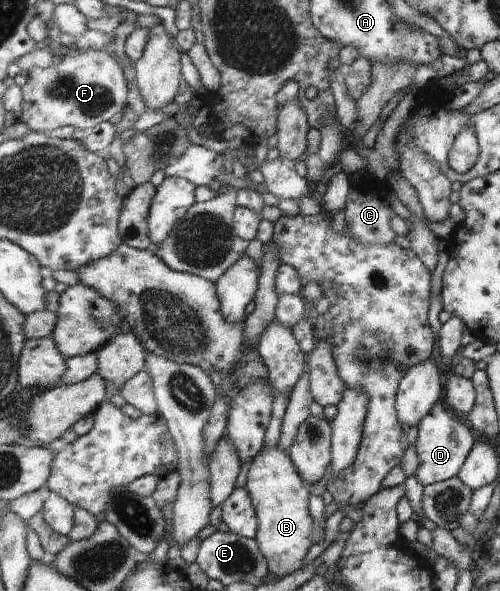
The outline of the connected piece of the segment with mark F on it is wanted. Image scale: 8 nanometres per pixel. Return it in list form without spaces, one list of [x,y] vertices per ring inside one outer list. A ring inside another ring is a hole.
[[[75,44],[64,50],[62,62],[49,69],[31,70],[25,92],[21,121],[33,132],[49,132],[57,127],[72,125],[77,130],[91,129],[110,122],[129,103],[129,85],[125,71],[117,58],[103,50],[82,50]]]

